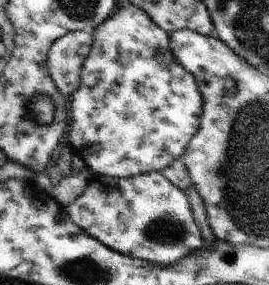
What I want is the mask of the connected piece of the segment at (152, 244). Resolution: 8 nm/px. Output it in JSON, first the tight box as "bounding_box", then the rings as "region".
{"bounding_box":[66,172,203,267],"region":[[[161,172],[142,173],[129,177],[93,175],[84,192],[66,207],[67,220],[84,229],[92,238],[99,240],[113,251],[137,259],[172,267],[186,255],[203,246],[203,236],[196,224],[186,192],[172,184]]]}

